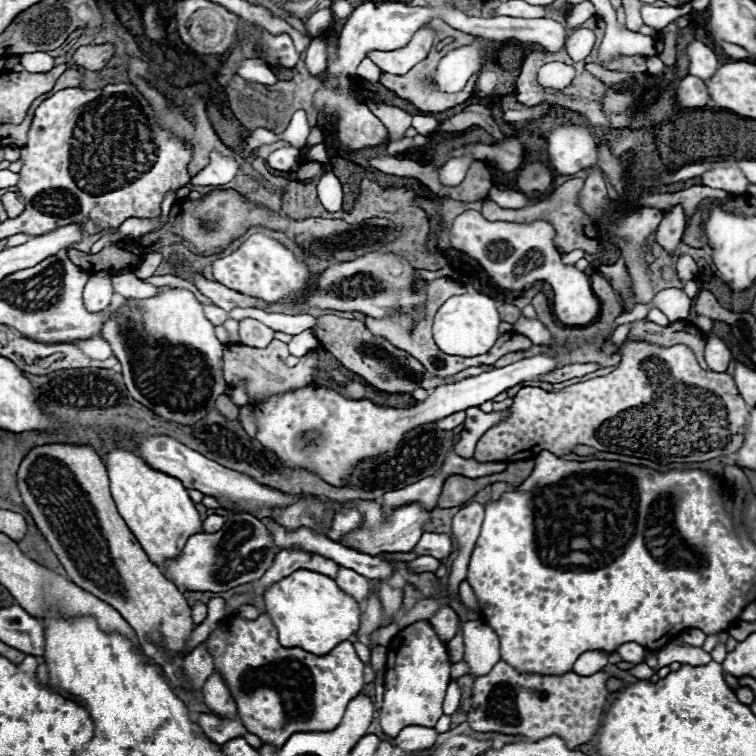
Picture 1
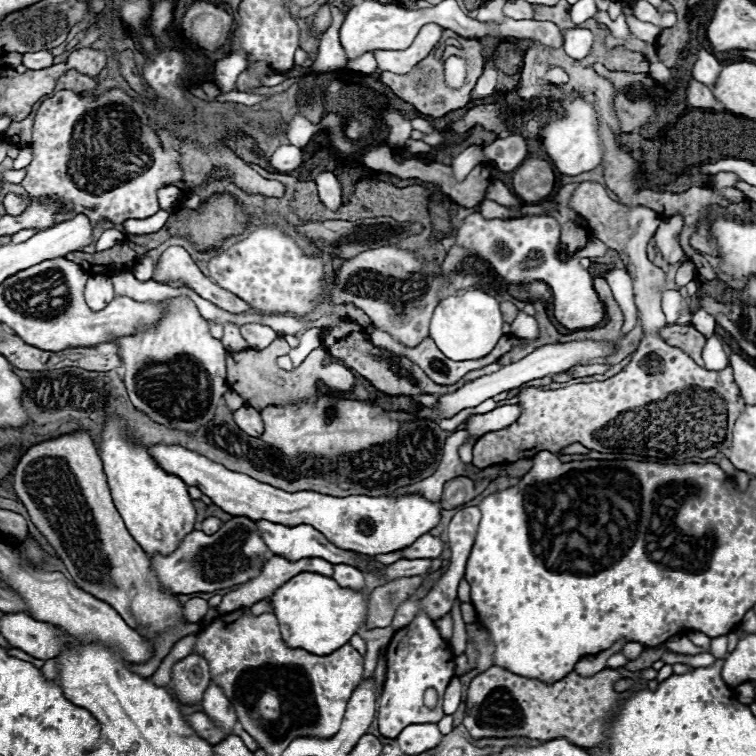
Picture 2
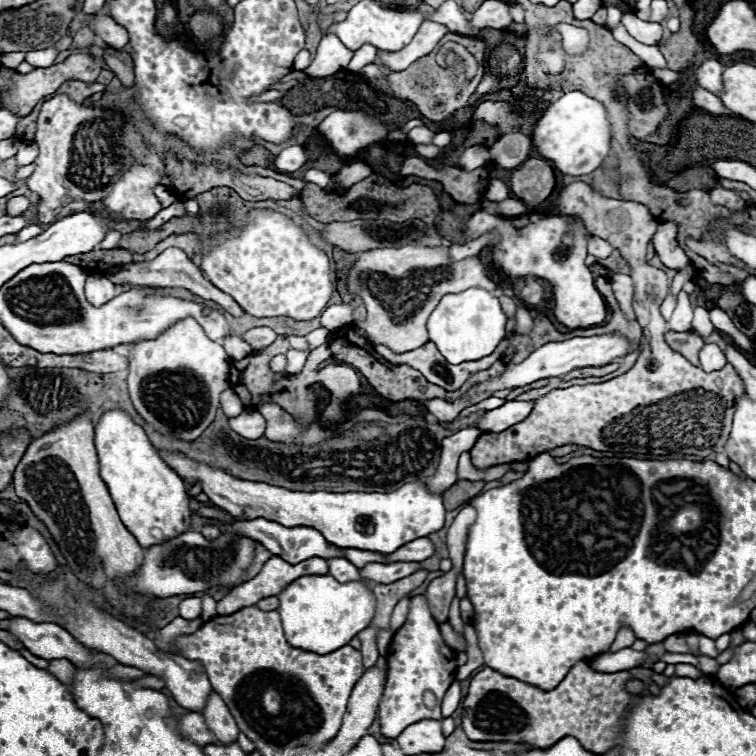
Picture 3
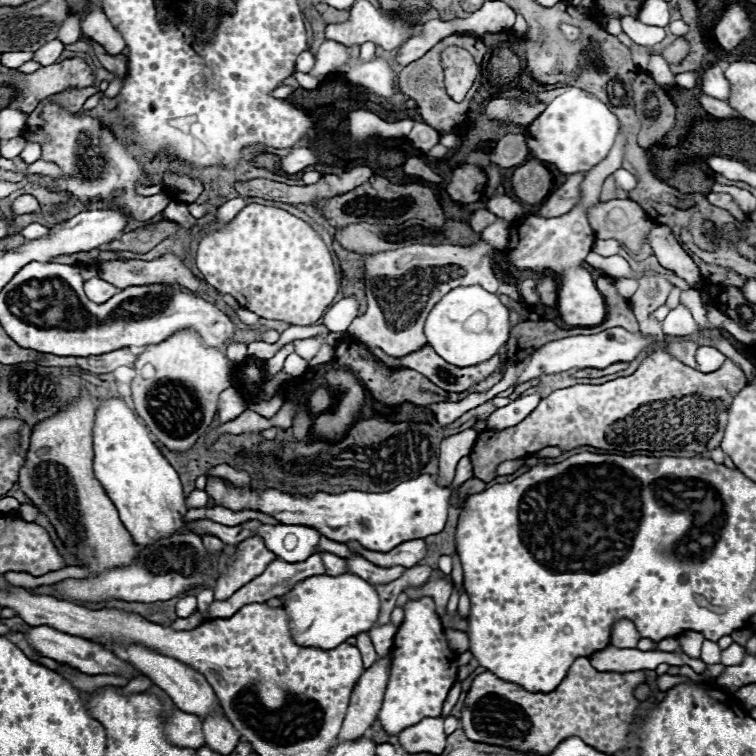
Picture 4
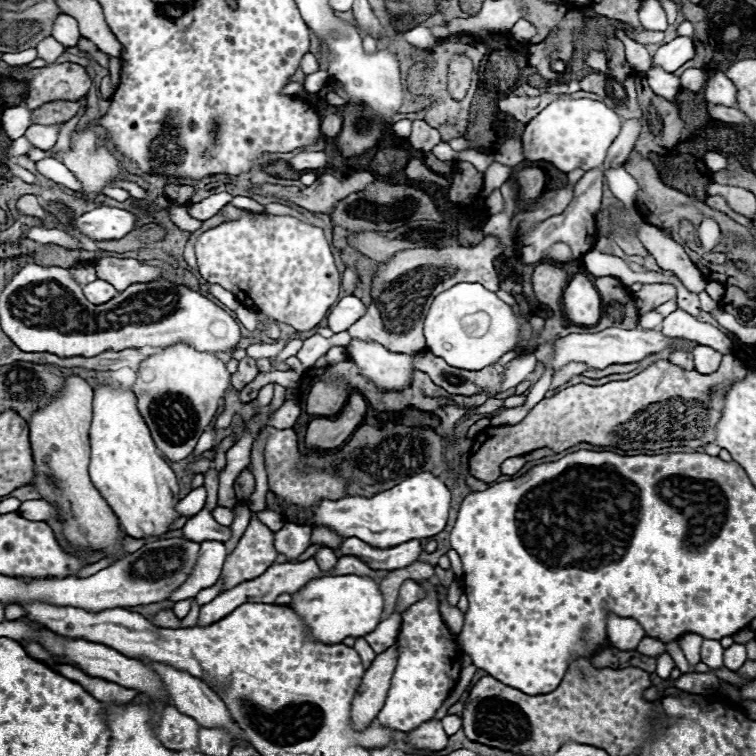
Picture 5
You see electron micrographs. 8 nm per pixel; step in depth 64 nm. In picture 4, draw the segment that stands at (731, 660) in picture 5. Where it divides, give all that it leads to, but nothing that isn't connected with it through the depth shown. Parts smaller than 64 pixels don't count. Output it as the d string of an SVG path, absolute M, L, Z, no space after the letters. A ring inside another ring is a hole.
M732 644L730 648L726 648L722 651L722 662L725 666L739 665L744 658L744 646L738 646L738 644Z

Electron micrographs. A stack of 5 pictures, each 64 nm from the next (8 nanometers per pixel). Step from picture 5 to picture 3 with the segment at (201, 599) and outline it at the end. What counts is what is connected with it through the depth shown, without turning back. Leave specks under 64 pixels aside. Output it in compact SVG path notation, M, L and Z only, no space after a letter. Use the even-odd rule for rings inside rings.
M204 594L202 596L202 614L200 614L200 618L204 622L208 622L214 616L216 616L216 600L210 594Z

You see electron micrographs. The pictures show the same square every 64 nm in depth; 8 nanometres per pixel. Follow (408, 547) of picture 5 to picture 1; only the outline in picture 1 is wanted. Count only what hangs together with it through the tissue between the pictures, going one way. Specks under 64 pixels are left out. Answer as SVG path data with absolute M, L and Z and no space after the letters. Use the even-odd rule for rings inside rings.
M424 532L422 538L420 538L420 542L414 546L412 552L418 554L418 556L430 554L430 556L442 560L442 558L448 558L448 556L452 554L452 550L454 550L454 542L452 542L450 536L446 536L446 534Z

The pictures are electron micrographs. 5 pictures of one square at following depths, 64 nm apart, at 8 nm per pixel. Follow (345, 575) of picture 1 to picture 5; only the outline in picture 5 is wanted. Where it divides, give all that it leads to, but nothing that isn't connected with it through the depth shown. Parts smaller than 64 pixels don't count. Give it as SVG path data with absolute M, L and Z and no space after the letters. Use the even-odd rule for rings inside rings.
M322 548L322 550L318 550L318 552L314 554L314 560L318 562L318 566L320 566L322 570L332 570L332 568L336 566L336 562L338 562L338 556L336 556L334 550L330 550L330 548Z

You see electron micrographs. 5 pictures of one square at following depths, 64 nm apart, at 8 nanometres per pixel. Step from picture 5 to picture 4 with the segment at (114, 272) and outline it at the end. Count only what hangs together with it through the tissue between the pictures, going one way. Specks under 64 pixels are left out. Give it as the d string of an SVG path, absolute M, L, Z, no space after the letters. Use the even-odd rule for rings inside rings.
M164 254L152 262L142 260L114 260L102 262L98 276L116 288L144 286L144 284L178 284L188 290L204 290L206 282L198 280L180 260L180 256Z

